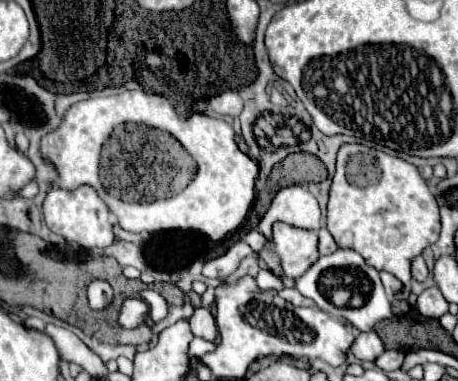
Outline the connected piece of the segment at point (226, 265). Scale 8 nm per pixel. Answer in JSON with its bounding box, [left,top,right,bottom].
[202,241,252,279]

